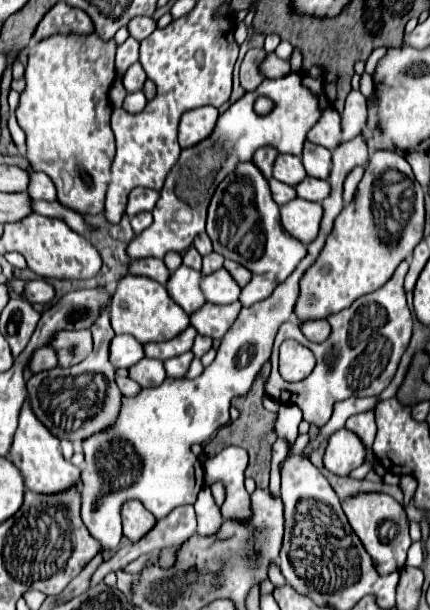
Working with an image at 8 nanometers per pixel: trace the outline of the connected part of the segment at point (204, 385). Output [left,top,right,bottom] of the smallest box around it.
[82,137,368,553]

